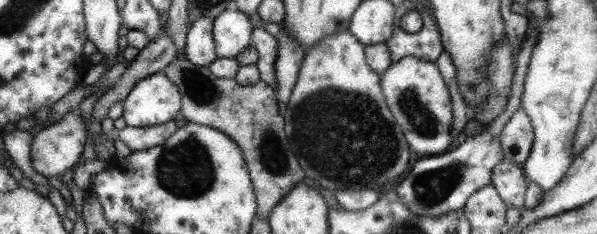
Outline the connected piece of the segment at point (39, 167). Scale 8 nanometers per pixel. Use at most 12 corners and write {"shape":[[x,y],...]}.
{"shape":[[69,112],[33,138],[33,169],[61,178],[88,136]]}

